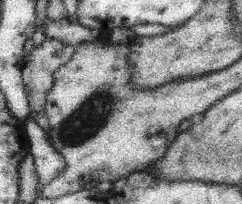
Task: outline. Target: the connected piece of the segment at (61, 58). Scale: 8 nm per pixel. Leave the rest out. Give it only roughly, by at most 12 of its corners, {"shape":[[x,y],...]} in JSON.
{"shape":[[48,37],[25,57],[30,117],[45,109],[55,71],[76,46]]}

